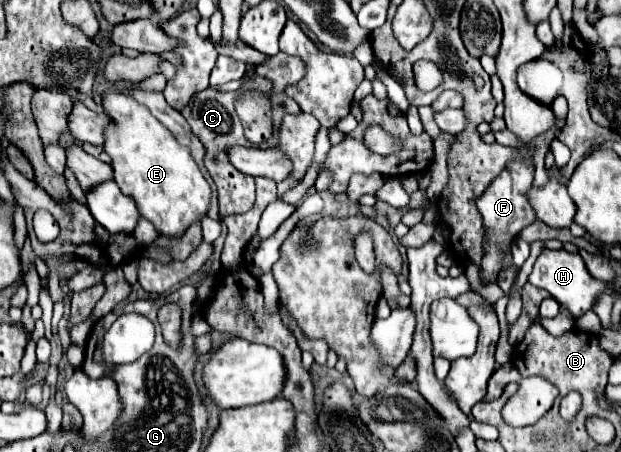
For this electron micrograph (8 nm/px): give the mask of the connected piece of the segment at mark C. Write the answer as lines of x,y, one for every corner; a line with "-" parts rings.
207,88
203,92
197,92
193,100
181,110
181,114
191,124
193,134
203,142
207,154
205,154
205,166
217,186
217,198
219,198
219,212
221,214
235,214
245,212
253,204
255,198
255,178
243,176
227,158
227,148
231,146
252,146
243,136
241,120
237,120
237,114
233,110
233,100
236,100
244,92
219,92
213,88

